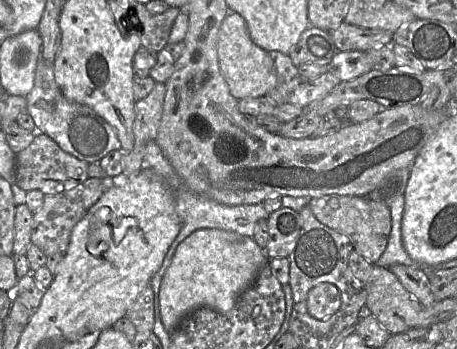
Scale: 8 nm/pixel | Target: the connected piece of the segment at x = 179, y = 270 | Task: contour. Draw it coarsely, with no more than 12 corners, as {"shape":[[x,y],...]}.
{"shape":[[212,228],[179,244],[159,305],[230,311],[269,261],[253,237]]}

